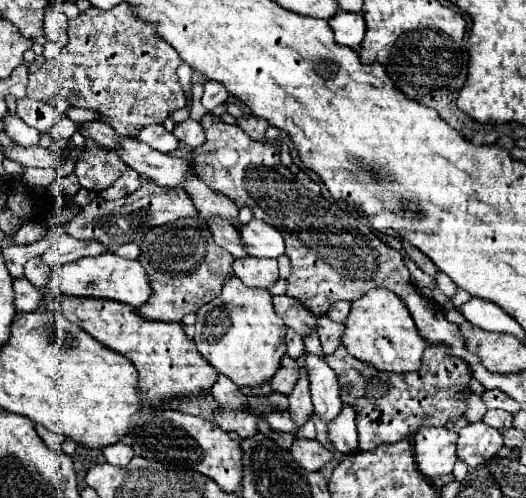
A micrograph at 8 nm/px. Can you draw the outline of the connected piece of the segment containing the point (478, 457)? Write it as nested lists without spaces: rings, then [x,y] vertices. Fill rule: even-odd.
[[[483,420],[473,422],[459,430],[457,456],[469,464],[469,470],[475,470],[487,458],[495,456],[503,448],[501,430],[487,426]]]

